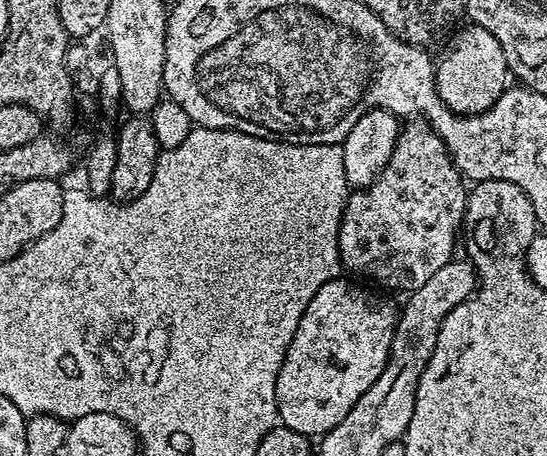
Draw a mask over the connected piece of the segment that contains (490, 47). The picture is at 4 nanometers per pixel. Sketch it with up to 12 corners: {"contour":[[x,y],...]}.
{"contour":[[468,23],[446,37],[435,89],[474,116],[507,91],[497,38]]}

